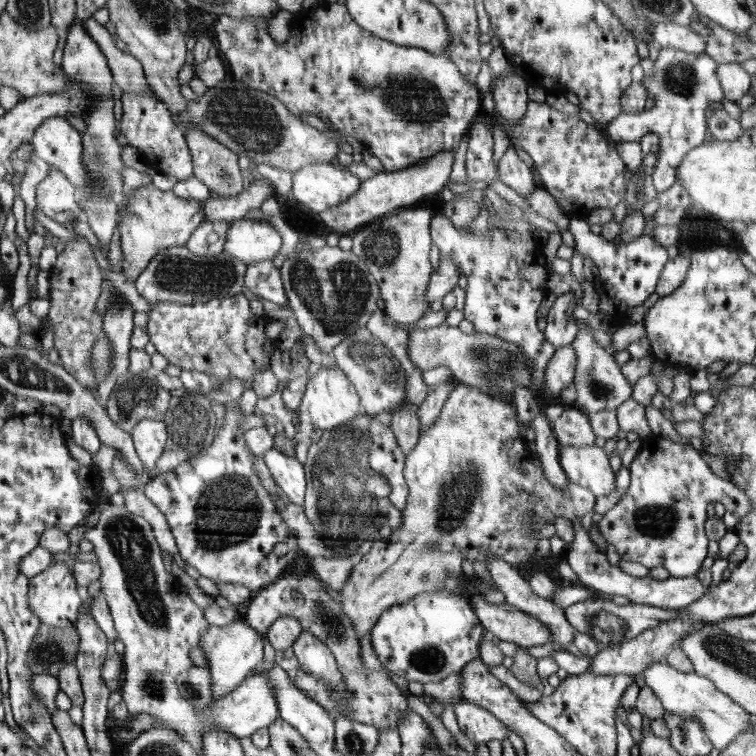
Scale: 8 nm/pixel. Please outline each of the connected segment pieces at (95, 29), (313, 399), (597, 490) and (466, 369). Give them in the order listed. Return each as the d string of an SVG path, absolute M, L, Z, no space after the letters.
M91 17L84 21L84 28L86 28L86 32L90 34L90 38L97 41L97 44L101 46L102 52L108 57L110 70L114 73L114 79L116 79L116 87L121 92L128 91L130 93L138 93L138 91L144 91L144 93L148 93L148 89L150 89L154 95L158 96L158 94L152 90L149 81L146 80L145 65L142 64L142 61L127 52L117 39L108 32L105 26L98 24L98 22Z
M312 365L308 374L309 384L298 411L312 421L314 430L324 433L331 432L361 416L363 413L361 397L352 382L346 379L338 366L330 369L321 365Z
M559 446L560 464L566 473L569 482L589 489L597 498L618 498L616 493L616 473L610 467L609 456L606 455L603 448L596 446Z
M446 321L438 326L411 331L407 358L422 373L445 366L450 369L452 379L459 384L481 389L490 395L495 392L511 395L516 385L525 385L528 389L531 386L527 361L516 344L498 339L498 336L490 333L464 334L457 325L450 325Z

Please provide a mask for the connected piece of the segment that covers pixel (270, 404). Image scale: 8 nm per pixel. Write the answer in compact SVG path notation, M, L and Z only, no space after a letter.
M279 382L279 390L275 391L273 396L258 399L255 412L261 412L262 414L268 414L268 416L276 418L278 422L284 425L284 434L290 438L290 440L297 442L300 436L296 432L298 423L295 415L296 411L292 411L284 405L281 398L283 390L283 384Z

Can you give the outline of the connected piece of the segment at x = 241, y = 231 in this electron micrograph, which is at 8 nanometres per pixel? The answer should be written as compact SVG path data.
M244 218L230 224L223 250L250 265L274 258L280 248L282 235L273 226Z

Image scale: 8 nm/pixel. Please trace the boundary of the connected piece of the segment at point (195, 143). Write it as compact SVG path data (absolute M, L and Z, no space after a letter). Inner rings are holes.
M190 125L183 133L192 157L193 175L220 197L239 195L244 184L237 154L196 125Z

